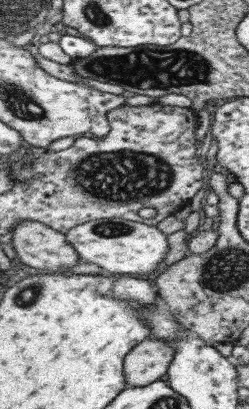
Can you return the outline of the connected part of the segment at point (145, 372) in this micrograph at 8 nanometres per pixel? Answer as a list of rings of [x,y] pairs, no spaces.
[[[146,337],[123,358],[125,388],[137,388],[157,382],[172,361],[174,350],[160,338]]]

